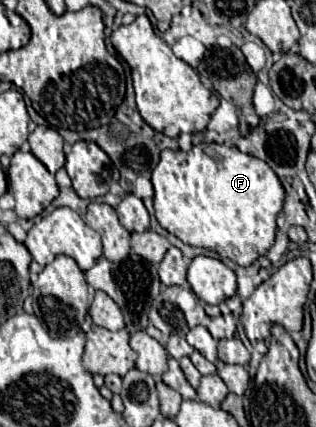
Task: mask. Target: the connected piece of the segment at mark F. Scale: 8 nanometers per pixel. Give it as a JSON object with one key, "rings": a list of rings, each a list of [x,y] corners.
{"rings":[[[197,144],[189,152],[183,150],[163,150],[161,160],[153,170],[153,188],[155,188],[155,218],[171,234],[189,246],[209,248],[221,252],[239,266],[249,266],[275,242],[275,218],[283,208],[285,190],[277,174],[259,158],[239,152],[237,148],[227,148],[221,144]]]}

